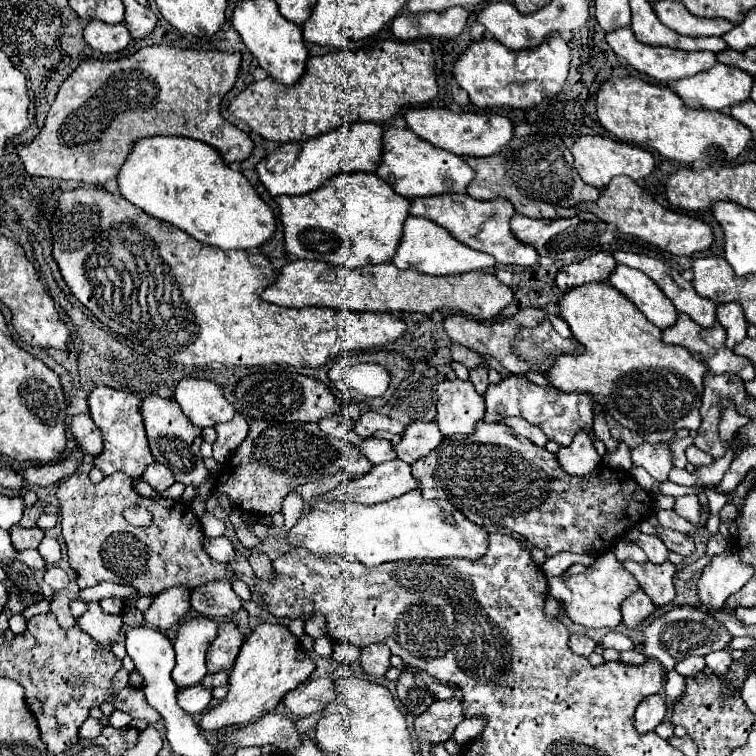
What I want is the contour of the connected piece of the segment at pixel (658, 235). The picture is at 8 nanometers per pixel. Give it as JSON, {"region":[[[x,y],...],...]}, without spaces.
{"region":[[[627,176],[613,178],[611,184],[601,192],[601,198],[597,202],[581,202],[575,206],[575,212],[591,212],[597,218],[601,218],[603,222],[613,224],[619,232],[641,238],[665,252],[677,254],[677,256],[689,256],[695,252],[703,252],[713,244],[713,232],[711,232],[709,224],[705,224],[699,218],[691,218],[681,212],[663,208],[659,202],[653,200],[651,194],[647,194],[643,188],[639,188]]]}

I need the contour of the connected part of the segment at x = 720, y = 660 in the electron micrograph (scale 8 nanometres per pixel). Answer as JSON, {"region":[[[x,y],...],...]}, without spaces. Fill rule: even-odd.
{"region":[[[719,650],[719,652],[707,654],[705,656],[705,662],[713,670],[713,674],[717,674],[719,678],[725,678],[729,674],[729,668],[733,664],[733,658],[731,658],[731,654],[727,650]]]}

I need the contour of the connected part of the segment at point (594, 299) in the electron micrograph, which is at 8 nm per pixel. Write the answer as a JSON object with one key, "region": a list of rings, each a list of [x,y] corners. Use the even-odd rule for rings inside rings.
{"region":[[[607,282],[585,284],[569,290],[563,300],[559,300],[561,318],[569,324],[575,340],[585,346],[581,356],[559,356],[555,366],[547,372],[549,382],[561,392],[587,392],[597,400],[623,428],[655,434],[667,430],[697,430],[701,426],[699,408],[703,398],[703,378],[709,372],[707,366],[693,358],[689,350],[681,346],[671,346],[661,340],[661,330],[649,322],[619,290]]]}

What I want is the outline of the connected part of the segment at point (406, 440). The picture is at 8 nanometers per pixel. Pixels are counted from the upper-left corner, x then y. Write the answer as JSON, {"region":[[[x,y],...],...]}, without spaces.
{"region":[[[413,422],[403,432],[403,438],[399,444],[395,444],[395,454],[407,464],[417,462],[421,456],[429,454],[439,446],[443,436],[439,434],[439,428],[435,422]]]}

